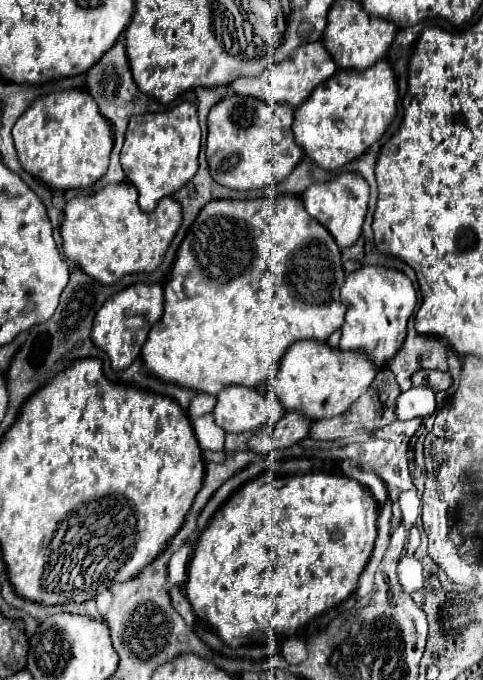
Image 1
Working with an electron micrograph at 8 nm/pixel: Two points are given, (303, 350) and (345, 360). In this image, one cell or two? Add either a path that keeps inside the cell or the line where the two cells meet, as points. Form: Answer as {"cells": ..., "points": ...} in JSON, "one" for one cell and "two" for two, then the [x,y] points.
{"cells":"one","points":[[325,351]]}

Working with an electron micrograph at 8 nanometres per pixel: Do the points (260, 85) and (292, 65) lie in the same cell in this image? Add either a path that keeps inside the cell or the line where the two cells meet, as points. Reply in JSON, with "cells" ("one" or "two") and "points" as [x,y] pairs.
{"cells":"one","points":[[269,90]]}

